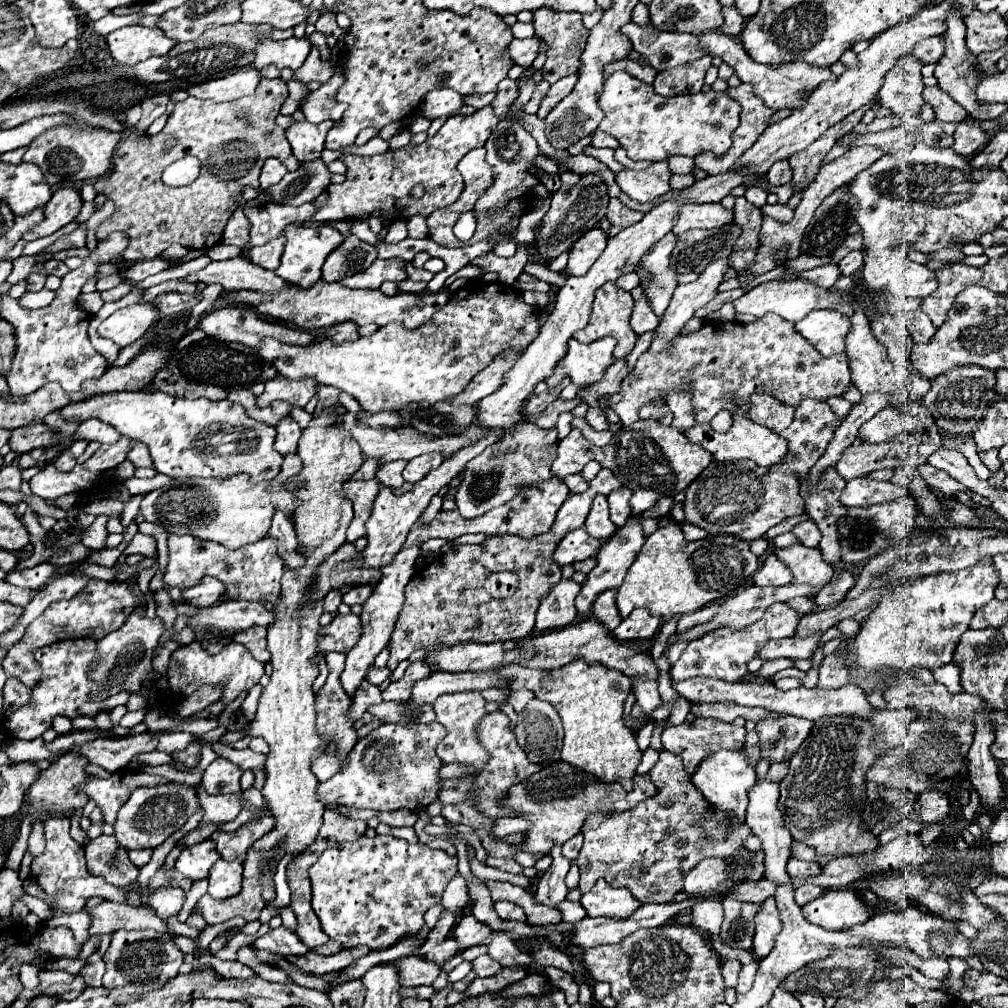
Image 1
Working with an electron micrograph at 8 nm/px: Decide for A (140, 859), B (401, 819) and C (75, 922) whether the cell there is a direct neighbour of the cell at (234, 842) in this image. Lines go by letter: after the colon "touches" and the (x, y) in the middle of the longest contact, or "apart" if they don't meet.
A: apart
B: apart
C: apart

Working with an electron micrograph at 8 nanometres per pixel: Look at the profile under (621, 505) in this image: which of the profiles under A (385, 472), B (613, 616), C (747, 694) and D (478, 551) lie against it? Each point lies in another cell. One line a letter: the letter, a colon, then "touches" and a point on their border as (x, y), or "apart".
A: apart
B: apart
C: apart
D: touches (615, 490)

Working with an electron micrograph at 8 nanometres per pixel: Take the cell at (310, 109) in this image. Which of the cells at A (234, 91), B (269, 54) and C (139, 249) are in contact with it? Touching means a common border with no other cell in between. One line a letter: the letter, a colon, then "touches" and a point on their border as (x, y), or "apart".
A: apart
B: apart
C: touches (320, 121)

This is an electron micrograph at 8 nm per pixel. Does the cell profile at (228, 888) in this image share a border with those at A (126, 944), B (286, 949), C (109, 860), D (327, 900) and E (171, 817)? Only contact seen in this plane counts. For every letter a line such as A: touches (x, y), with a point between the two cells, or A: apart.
A: apart
B: apart
C: apart
D: apart
E: apart

